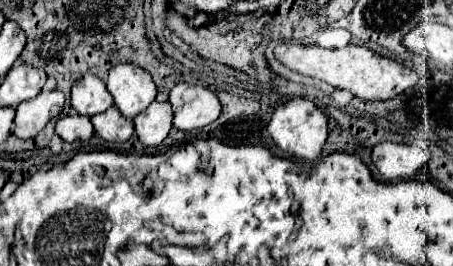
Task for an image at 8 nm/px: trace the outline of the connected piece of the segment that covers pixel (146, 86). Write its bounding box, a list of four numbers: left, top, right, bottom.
[105,64,157,118]

